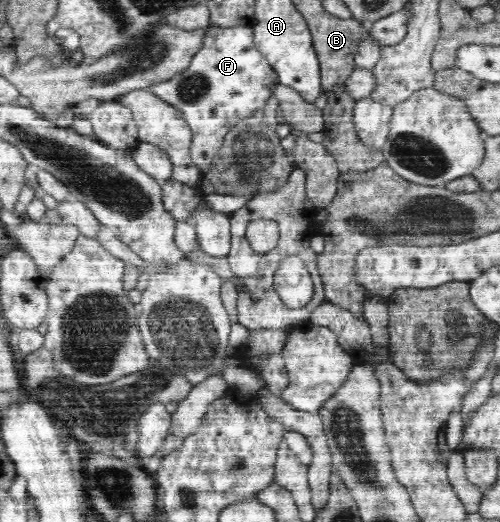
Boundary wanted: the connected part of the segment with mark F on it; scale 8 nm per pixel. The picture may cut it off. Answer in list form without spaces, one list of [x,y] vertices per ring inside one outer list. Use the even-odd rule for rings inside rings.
[[[210,25],[202,48],[194,53],[189,68],[170,80],[149,86],[148,90],[182,113],[192,135],[189,148],[191,160],[201,169],[200,185],[206,185],[207,175],[212,174],[214,156],[229,128],[237,125],[242,118],[257,113],[273,97],[273,90],[279,84],[276,70],[255,47],[251,25],[231,28]]]

